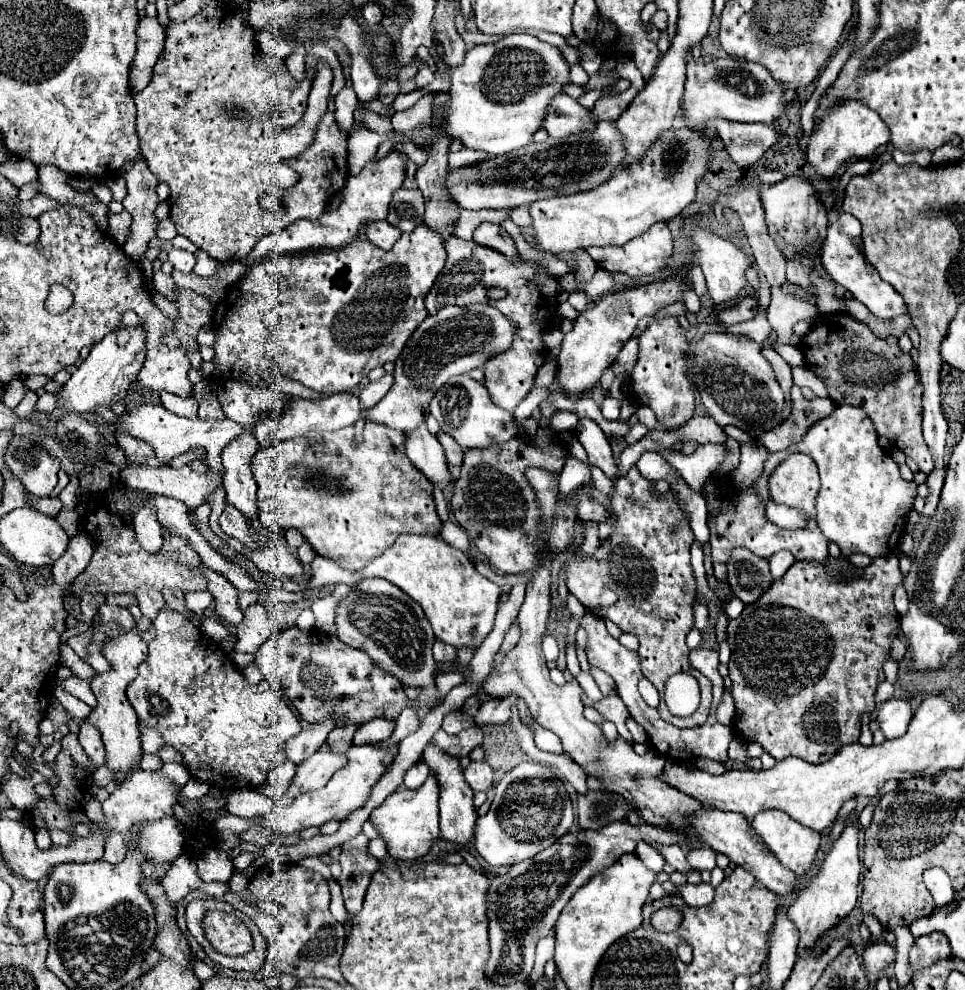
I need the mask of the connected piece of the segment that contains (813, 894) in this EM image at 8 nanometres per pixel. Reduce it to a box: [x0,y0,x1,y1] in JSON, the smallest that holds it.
[788,817,860,949]

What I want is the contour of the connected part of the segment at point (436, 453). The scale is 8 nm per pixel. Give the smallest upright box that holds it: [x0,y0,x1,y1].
[406,423,452,487]

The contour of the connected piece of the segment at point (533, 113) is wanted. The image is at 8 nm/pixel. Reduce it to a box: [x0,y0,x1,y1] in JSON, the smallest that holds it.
[436,33,570,155]

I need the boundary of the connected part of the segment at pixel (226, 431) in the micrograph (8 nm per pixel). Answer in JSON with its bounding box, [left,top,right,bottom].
[116,405,244,469]

